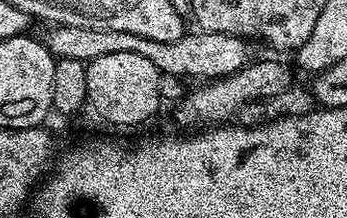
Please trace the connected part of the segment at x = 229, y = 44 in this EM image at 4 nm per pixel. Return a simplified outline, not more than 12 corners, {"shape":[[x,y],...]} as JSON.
{"shape":[[46,29],[56,59],[88,64],[141,53],[164,76],[223,79],[253,59],[252,44],[195,29],[172,43],[117,29]]}

